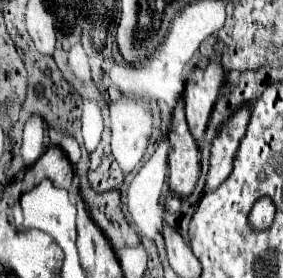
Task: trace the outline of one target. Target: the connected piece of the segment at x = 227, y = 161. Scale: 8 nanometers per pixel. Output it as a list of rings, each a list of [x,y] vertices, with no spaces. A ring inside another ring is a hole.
[[[240,107],[218,131],[216,139],[212,141],[212,153],[210,153],[210,171],[206,177],[206,187],[204,193],[216,191],[220,183],[230,175],[232,171],[232,159],[238,151],[240,139],[244,137],[246,125],[250,119],[250,109]]]

